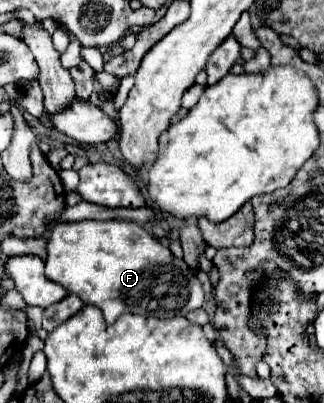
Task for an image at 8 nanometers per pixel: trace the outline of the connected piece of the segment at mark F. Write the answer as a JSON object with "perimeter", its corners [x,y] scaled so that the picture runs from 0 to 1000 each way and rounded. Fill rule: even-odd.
{"perimeter":[[[253,546],[253,551],[185,551],[160,561],[148,591],[148,645],[142,685],[216,730],[241,730],[259,754],[290,754],[321,774],[333,804],[352,804],[377,774],[444,779],[444,784],[574,784],[586,769],[605,769],[630,749],[630,720],[605,680],[568,645],[531,635],[531,625],[469,591],[432,556],[377,551],[377,546]]]}

